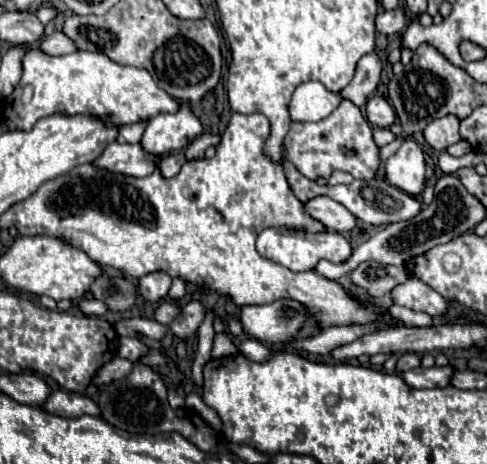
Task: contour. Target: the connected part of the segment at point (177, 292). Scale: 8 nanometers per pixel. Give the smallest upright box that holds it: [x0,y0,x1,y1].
[168,277,186,301]

